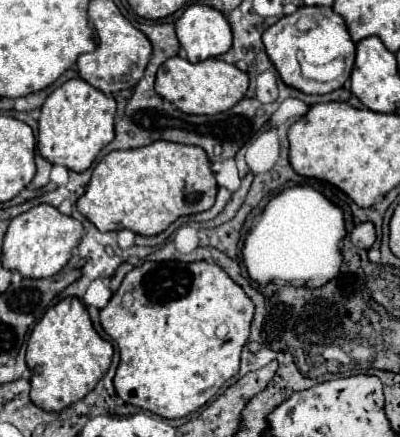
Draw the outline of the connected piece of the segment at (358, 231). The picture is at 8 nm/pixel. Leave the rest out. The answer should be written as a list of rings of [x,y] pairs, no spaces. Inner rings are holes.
[[[370,221],[366,223],[360,223],[352,229],[350,233],[350,239],[356,247],[362,247],[362,249],[370,249],[372,243],[376,241],[376,233],[374,233],[374,225]]]

